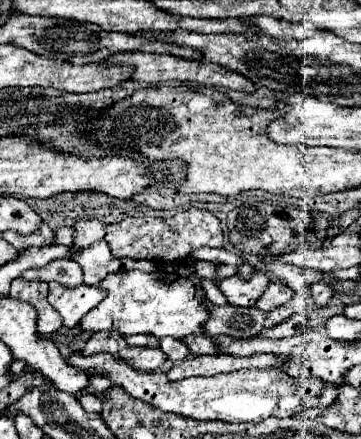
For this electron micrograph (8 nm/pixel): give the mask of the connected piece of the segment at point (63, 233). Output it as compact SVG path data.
M59 228L59 230L55 230L55 244L73 246L73 228Z

